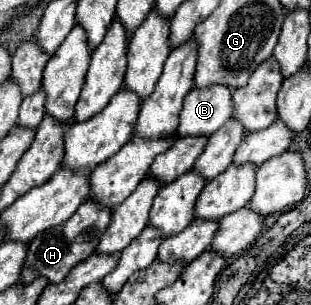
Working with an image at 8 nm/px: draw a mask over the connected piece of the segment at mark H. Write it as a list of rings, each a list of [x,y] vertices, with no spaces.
[[[84,201],[66,223],[62,223],[58,227],[52,227],[46,233],[40,233],[28,245],[28,255],[26,255],[26,261],[24,261],[24,267],[22,267],[20,283],[28,285],[38,277],[46,277],[48,285],[62,283],[64,277],[68,275],[68,271],[74,265],[78,265],[80,261],[84,261],[92,255],[94,247],[98,245],[100,235],[108,227],[108,223],[110,223],[110,209],[100,209],[92,201]]]

